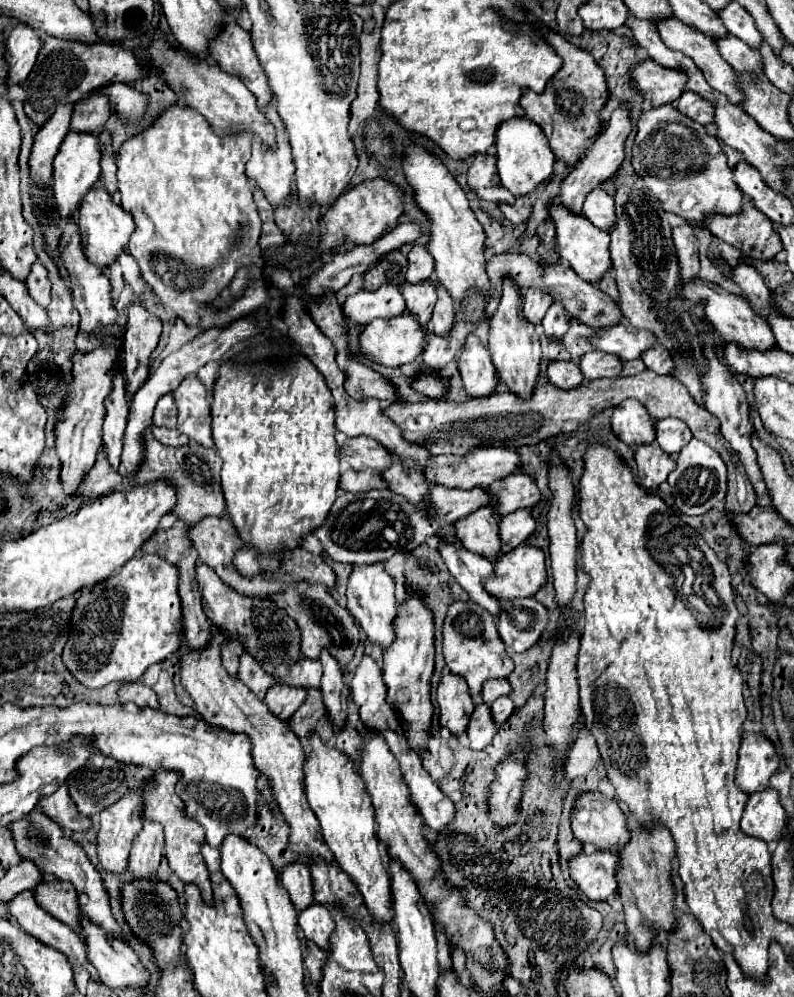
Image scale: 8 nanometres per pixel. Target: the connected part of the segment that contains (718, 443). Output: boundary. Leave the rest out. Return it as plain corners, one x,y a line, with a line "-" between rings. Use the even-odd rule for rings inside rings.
649,369
635,377
617,377
617,379
595,379
583,383
575,389
559,389
553,383
537,383
535,391
529,399
517,399
511,391
493,393
489,399
469,399
465,403
451,401
419,401
419,403
389,403
383,407
383,413
401,427
405,441
417,443
421,447
429,447
431,455
465,455
473,447
523,447
537,445
539,441
551,439
559,433
571,433
577,425
589,421
597,413
617,407
625,399
641,401
653,419
677,417
687,423
693,437
705,441
715,451
731,451
731,447
721,439
719,423
701,407
693,403
693,397
677,379
671,375
657,375

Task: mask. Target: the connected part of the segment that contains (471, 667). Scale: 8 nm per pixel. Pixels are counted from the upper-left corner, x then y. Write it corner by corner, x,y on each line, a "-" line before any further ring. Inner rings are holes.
457,601
449,607
445,625
443,625
443,657
445,665
453,675
465,677
469,685
469,693
477,697
481,693
483,681
493,677
505,677
513,671
513,661
507,655
505,645
501,643
495,627
495,617
479,607
477,603
469,601

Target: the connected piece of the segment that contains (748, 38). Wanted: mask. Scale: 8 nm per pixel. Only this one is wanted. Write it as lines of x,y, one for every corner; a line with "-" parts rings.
731,1
721,13
719,17
723,19
725,27
729,29
731,35
737,35
741,41
745,41
749,47
757,49
763,43
763,35
757,31
753,17
735,1

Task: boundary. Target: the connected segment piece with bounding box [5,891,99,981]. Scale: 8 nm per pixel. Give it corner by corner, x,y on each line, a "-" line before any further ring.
33,891
17,893
17,895
15,895
13,899
9,899
5,905
7,905
7,909
9,909
9,915
11,915
13,919
17,919
17,923
19,923
29,935
33,935
33,937
39,939
41,943
45,943
45,945
49,945
49,947
53,947
53,949
57,949
57,951
61,951
61,953
65,953
73,969
87,969
87,971
91,973
91,979
99,981
99,975
97,975
95,967
87,961
87,947
85,947
81,935
75,933
69,925
61,923
59,919
53,919
53,915
49,915
45,909
41,909
41,907
35,903
35,899
33,899

